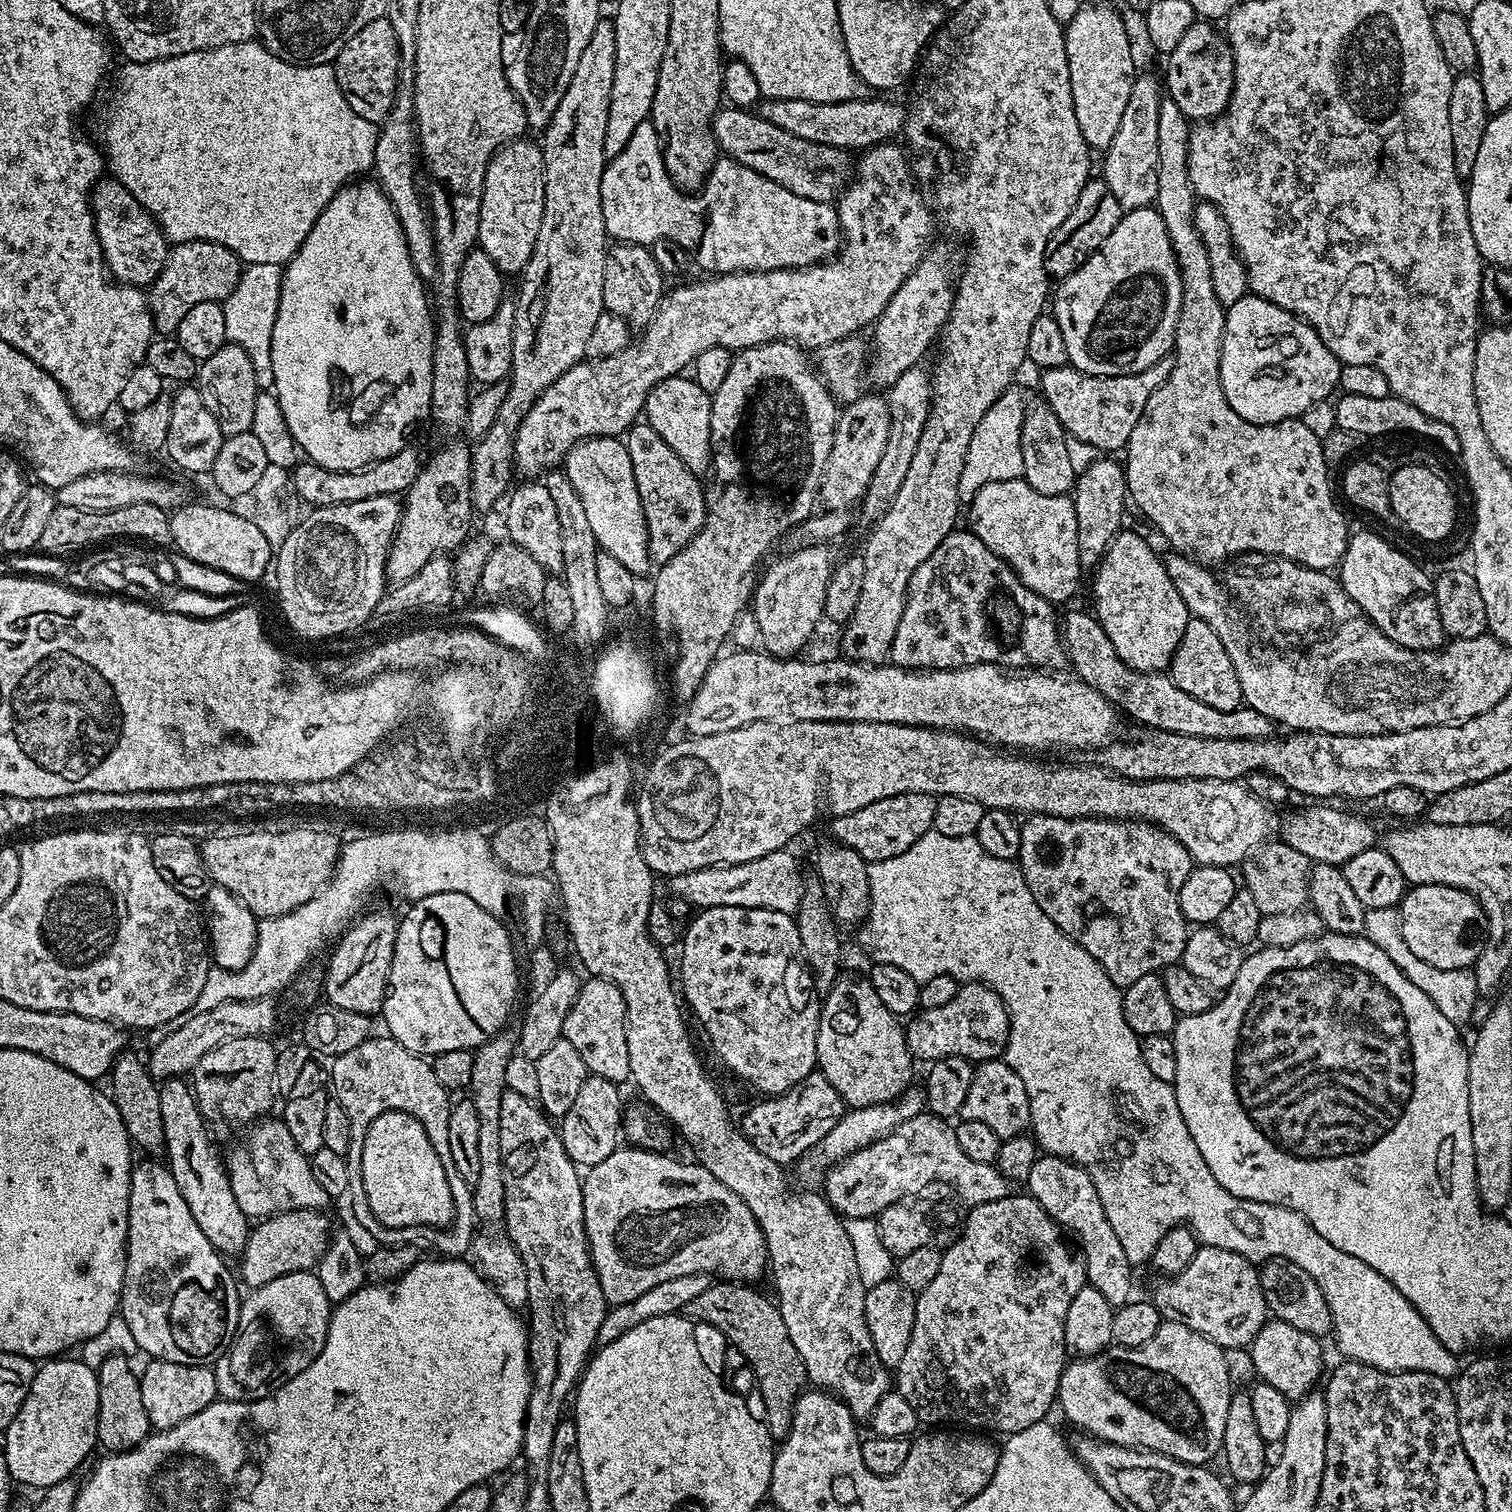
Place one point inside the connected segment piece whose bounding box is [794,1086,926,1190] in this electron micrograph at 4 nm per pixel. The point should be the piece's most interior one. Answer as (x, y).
(860, 1127)

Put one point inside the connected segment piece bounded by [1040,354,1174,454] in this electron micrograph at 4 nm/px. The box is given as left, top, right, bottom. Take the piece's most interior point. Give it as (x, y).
(1101, 411)

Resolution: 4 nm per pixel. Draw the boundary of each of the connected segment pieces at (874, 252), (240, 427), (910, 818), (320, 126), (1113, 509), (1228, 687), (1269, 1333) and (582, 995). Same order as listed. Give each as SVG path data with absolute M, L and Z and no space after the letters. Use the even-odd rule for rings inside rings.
M889 142L887 144L877 144L874 148L869 148L859 157L860 161L855 161L854 164L854 179L845 187L844 191L838 197L838 203L835 205L836 217L840 219L840 230L842 233L842 243L835 256L830 260L825 260L823 264L812 264L809 268L779 268L773 272L733 272L731 274L716 274L711 278L704 278L701 284L684 284L681 288L665 291L664 297L660 300L658 310L654 314L654 318L646 327L639 333L638 339L635 342L629 343L628 347L623 348L618 354L613 356L605 356L603 360L589 359L587 362L581 362L572 366L570 370L566 370L566 374L562 374L562 378L555 380L547 390L544 391L539 398L530 406L530 410L522 418L522 422L516 431L516 437L512 443L512 462L517 473L520 472L524 478L540 478L544 473L555 469L557 466L563 465L565 456L568 451L573 448L578 442L589 440L595 436L615 436L623 437L628 429L633 424L641 419L644 411L644 403L650 394L650 390L654 386L658 386L658 382L662 382L671 376L681 375L695 360L698 354L702 354L702 350L710 350L711 348L726 348L729 350L743 350L745 348L753 348L759 344L769 344L775 340L787 340L791 343L800 345L805 350L815 350L822 346L830 346L839 340L845 340L848 336L857 335L867 326L875 325L880 319L880 315L886 310L886 306L894 294L898 294L898 288L906 282L906 278L919 266L925 258L928 239L932 236L932 220L934 224L934 212L922 197L916 193L916 184L912 181L912 172L908 169L909 153L903 147L899 148L899 143Z
M225 342L222 350L210 354L210 358L206 358L199 365L194 384L200 389L206 410L214 414L214 422L218 422L218 430L222 430L224 436L251 432L258 389L254 378L254 366L251 365L250 358L247 357L246 350L242 350L242 346Z
M917 792L894 794L890 798L870 802L870 806L862 806L862 810L837 815L832 820L831 839L835 843L846 845L869 862L894 858L910 850L910 846L914 846L914 842L918 842L922 834L933 831L936 802L937 797Z
M250 39L210 50L178 54L174 58L145 64L128 62L123 66L125 68L116 80L112 105L108 108L108 121L104 124L102 151L106 157L106 168L160 223L161 230L172 244L209 240L234 250L236 257L245 265L274 262L283 266L291 260L293 254L302 246L302 242L306 242L306 234L314 230L314 222L318 222L318 214L322 214L322 210L330 206L330 198L334 198L334 194L338 194L338 190L342 190L353 178L364 174L359 172L372 168L377 125L366 118L358 118L358 114L350 110L350 102L346 102L338 86L336 69L332 64L291 64L270 54L264 45L255 39Z
M1100 458L1088 469L1077 475L1075 489L1071 493L1074 514L1078 518L1078 558L1081 569L1092 570L1099 564L1112 540L1122 530L1124 503L1129 503L1128 483L1124 466L1116 458Z
M1189 619L1182 634L1182 642L1172 659L1170 675L1178 690L1186 690L1190 698L1198 698L1198 702L1206 702L1206 706L1214 706L1214 710L1234 710L1241 707L1242 690L1238 686L1234 662L1230 662L1230 654L1226 654L1222 638L1218 638L1218 634L1214 634L1214 630L1210 630L1206 622Z
M1272 1318L1258 1330L1253 1338L1250 1351L1254 1358L1254 1370L1263 1383L1282 1390L1289 1402L1300 1400L1317 1387L1320 1371L1324 1368L1324 1352L1320 1349L1321 1341L1317 1337L1306 1334L1306 1330L1298 1330L1290 1326L1290 1322Z
M588 978L578 990L578 998L574 998L574 1006L566 1014L563 1039L578 1050L582 1062L586 1062L589 1073L601 1076L616 1085L623 1085L623 1080L630 1077L630 1054L626 1051L626 1006L622 1002L622 994L618 986L605 980Z

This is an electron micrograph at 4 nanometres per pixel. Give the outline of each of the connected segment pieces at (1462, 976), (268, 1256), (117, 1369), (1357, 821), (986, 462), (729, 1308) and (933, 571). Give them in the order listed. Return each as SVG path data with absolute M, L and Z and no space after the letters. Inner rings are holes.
M1396 908L1367 909L1364 914L1363 935L1367 936L1370 942L1374 942L1374 946L1382 950L1382 954L1390 958L1390 962L1398 966L1398 970L1406 974L1406 978L1414 982L1414 986L1422 990L1422 994L1426 994L1426 998L1430 998L1434 1006L1438 1006L1438 1014L1442 1014L1458 1026L1464 1026L1464 1023L1475 1014L1476 999L1481 999L1482 996L1478 990L1475 971L1472 968L1438 970L1438 966L1430 966L1430 962L1422 962L1422 958L1417 958L1410 951L1410 946L1406 946L1406 940L1402 938L1400 913Z
M299 1208L298 1210L290 1210L289 1212L277 1212L274 1216L269 1216L267 1218L261 1219L259 1221L260 1224L251 1229L248 1233L248 1241L246 1242L246 1246L244 1247L244 1251L240 1253L238 1257L238 1263L240 1263L240 1272L238 1268L238 1276L244 1279L245 1289L251 1290L253 1288L261 1288L262 1286L266 1286L266 1282L274 1282L274 1278L282 1278L282 1274L294 1274L295 1272L307 1272L309 1270L315 1269L317 1265L319 1265L322 1257L328 1253L329 1243L334 1235L334 1227L332 1228L332 1224L330 1221L324 1217L325 1213L323 1211L317 1210L315 1208Z
M108 1356L98 1364L98 1426L96 1439L105 1453L129 1452L150 1434L146 1406L142 1406L139 1375L132 1373L132 1364L124 1356Z
M1304 808L1301 812L1290 813L1288 820L1286 816L1282 824L1282 840L1294 846L1294 850L1306 854L1309 862L1337 866L1354 858L1354 854L1362 854L1362 850L1377 847L1378 844L1376 828L1366 817L1343 812L1340 808Z
M1013 386L1003 392L998 402L986 410L982 422L978 422L974 438L970 438L970 450L966 450L966 466L960 479L961 497L975 496L978 490L982 490L982 486L990 482L1006 482L1023 477L1022 424L1026 400L1018 388Z
M713 1282L698 1298L686 1303L682 1312L697 1325L709 1324L717 1328L744 1355L756 1375L756 1388L764 1403L762 1419L773 1441L779 1442L790 1430L794 1406L800 1393L805 1391L808 1375L798 1350L794 1350L794 1342L790 1342L779 1307L752 1288L755 1287L748 1282Z
M953 530L948 537L942 541L939 546L934 550L934 554L930 554L930 558L926 558L926 562L922 562L922 566L918 566L918 570L914 572L910 578L910 586L908 587L908 597L904 603L904 609L902 610L902 618L898 622L898 630L894 630L894 642L892 643L892 650L890 653L890 660L895 667L898 668L910 668L913 670L939 670L942 668L969 668L971 664L995 664L1005 670L1060 670L1065 667L1066 664L1066 653L1064 650L1064 642L1062 639L1062 628L1058 623L1058 616L1056 620L1057 609L1054 607L1052 601L1042 598L1038 594L1034 594L1034 590L1030 590L1026 585L1024 585L1018 577L1016 577L1016 572L1013 570L1009 564L1006 563L1002 558L995 556L992 551L986 546L986 542L982 542L976 536L976 533L971 530L965 530L965 532L960 532L961 530Z

